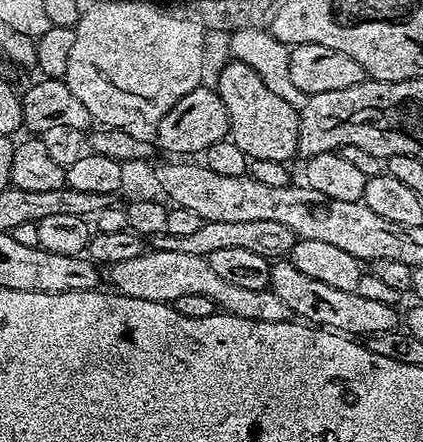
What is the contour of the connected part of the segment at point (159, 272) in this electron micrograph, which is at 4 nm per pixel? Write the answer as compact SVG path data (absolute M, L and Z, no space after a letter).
M150 249L138 257L111 264L108 271L110 281L115 286L113 288L119 294L134 297L136 300L169 304L183 294L201 294L202 297L210 297L210 301L214 301L214 305L221 312L242 317L246 321L287 323L290 319L290 312L271 289L245 289L242 285L233 285L231 281L218 277L208 259L202 255Z

